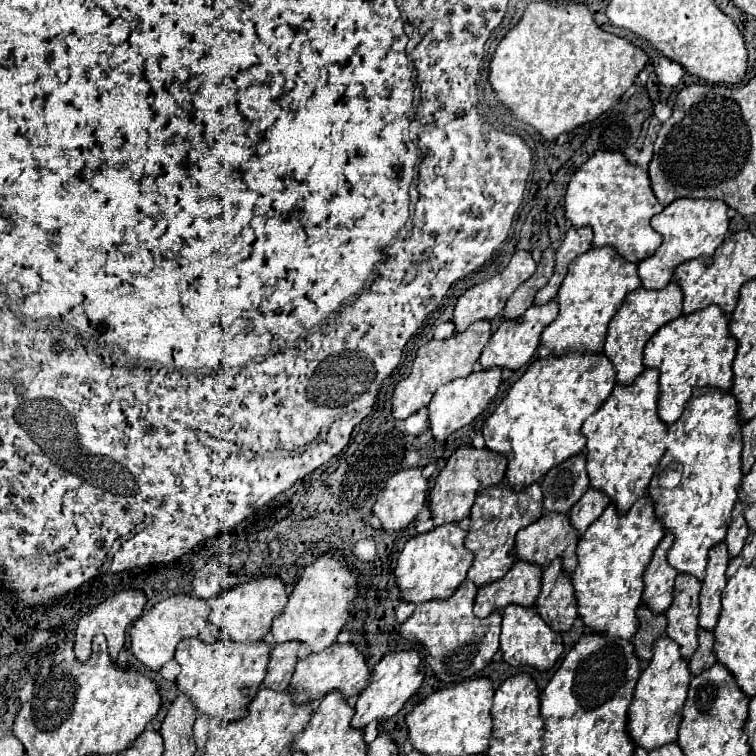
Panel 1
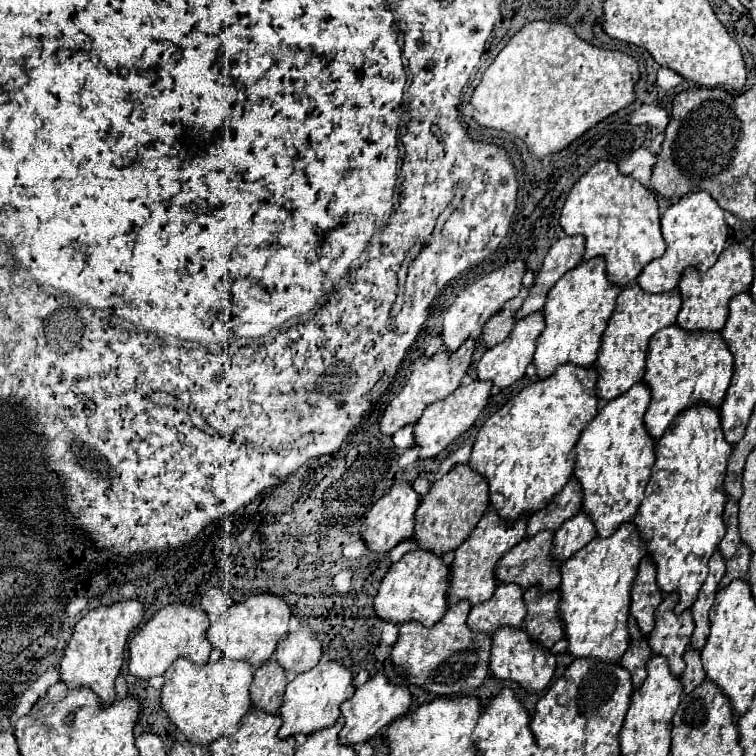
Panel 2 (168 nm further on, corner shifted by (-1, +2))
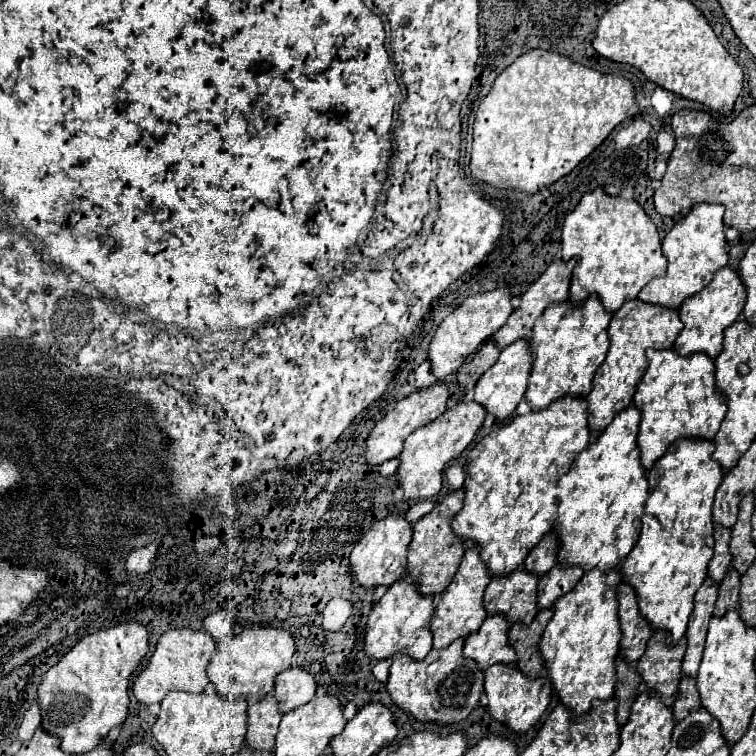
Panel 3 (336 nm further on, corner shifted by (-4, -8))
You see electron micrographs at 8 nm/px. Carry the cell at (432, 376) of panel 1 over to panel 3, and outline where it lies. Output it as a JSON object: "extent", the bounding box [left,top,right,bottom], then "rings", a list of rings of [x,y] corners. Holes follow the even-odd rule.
{"extent":[365,382,449,468],"rings":[[[437,382],[437,384],[433,384],[433,386],[425,388],[425,390],[413,392],[411,396],[403,398],[401,402],[397,402],[397,406],[391,412],[387,412],[375,424],[375,428],[371,430],[371,434],[365,440],[365,444],[367,444],[367,448],[365,448],[365,462],[367,462],[367,466],[373,468],[373,466],[379,466],[379,464],[383,464],[383,462],[387,462],[391,458],[397,458],[399,452],[403,450],[403,442],[405,442],[405,438],[409,434],[413,434],[417,428],[433,422],[437,416],[441,416],[441,412],[445,412],[447,398],[449,398],[447,384]]]}

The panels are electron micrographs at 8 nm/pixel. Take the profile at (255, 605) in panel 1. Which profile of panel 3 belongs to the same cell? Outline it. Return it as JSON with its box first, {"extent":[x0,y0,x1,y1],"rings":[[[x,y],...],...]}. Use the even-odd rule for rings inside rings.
{"extent":[207,626,295,704],"rings":[[[265,626],[243,628],[243,632],[237,634],[235,638],[217,642],[215,656],[211,658],[207,670],[209,680],[221,698],[225,700],[243,698],[247,700],[247,704],[255,704],[273,692],[275,678],[287,668],[291,668],[293,654],[295,654],[295,642],[289,632]]]}

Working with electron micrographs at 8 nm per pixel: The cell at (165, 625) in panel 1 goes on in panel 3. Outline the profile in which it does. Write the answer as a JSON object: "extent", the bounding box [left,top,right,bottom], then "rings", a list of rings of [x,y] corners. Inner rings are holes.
{"extent":[133,628,215,706],"rings":[[[175,628],[165,632],[153,656],[149,658],[149,664],[145,670],[133,678],[133,694],[143,706],[159,704],[169,692],[173,690],[183,690],[183,692],[193,692],[201,694],[205,692],[209,678],[207,678],[207,666],[211,660],[211,654],[215,652],[215,640],[211,638],[209,632],[195,632],[189,628]]]}

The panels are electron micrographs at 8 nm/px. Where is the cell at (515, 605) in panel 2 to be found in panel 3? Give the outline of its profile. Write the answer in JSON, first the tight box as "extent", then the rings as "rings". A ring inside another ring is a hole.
{"extent":[463,616,515,670],"rings":[[[489,616],[483,626],[465,640],[463,656],[475,660],[483,670],[493,664],[511,666],[515,662],[515,650],[507,648],[507,624],[503,624],[499,616]]]}

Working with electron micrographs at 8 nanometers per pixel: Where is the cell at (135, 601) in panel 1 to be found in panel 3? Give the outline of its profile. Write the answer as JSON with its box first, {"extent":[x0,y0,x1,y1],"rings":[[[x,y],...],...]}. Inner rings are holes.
{"extent":[37,622,149,754],"rings":[[[123,622],[81,638],[55,666],[47,670],[39,688],[37,704],[41,708],[41,728],[59,736],[59,748],[67,754],[91,752],[111,728],[121,726],[129,708],[131,676],[149,654],[147,630],[139,622]],[[83,696],[83,698],[69,698]]]}

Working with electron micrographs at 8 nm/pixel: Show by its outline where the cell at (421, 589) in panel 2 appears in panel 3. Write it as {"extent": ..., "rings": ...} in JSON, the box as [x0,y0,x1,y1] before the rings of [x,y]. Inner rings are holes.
{"extent":[363,580,435,660],"rings":[[[405,580],[395,582],[395,586],[391,586],[385,592],[385,596],[373,606],[367,618],[365,646],[363,646],[365,654],[371,660],[387,660],[401,652],[411,660],[423,660],[433,644],[433,636],[429,632],[429,622],[431,616],[435,614],[433,610],[435,610],[433,596],[421,596],[415,584],[409,584]]]}

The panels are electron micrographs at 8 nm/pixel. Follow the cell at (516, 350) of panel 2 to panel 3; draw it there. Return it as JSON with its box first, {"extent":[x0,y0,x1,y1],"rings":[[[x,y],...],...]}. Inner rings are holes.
{"extent":[473,340,531,422],"rings":[[[527,340],[509,344],[507,348],[501,350],[499,360],[477,380],[473,400],[477,404],[481,404],[489,414],[493,414],[497,422],[503,422],[507,416],[511,416],[515,412],[515,408],[523,400],[529,368],[531,368],[531,352],[527,352]]]}

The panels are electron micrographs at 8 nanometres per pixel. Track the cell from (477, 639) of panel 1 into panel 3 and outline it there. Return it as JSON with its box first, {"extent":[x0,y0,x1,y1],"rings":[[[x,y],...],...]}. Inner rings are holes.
{"extent":[385,640,483,726],"rings":[[[455,640],[443,650],[431,650],[421,662],[395,656],[385,686],[393,704],[411,714],[417,722],[451,726],[465,720],[477,708],[483,694],[483,672],[463,656],[463,640]]]}

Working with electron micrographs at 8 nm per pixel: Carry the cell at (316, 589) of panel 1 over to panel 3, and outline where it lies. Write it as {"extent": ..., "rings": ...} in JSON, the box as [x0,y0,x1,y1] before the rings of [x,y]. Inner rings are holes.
{"extent":[275,668,317,714],"rings":[[[289,668],[287,672],[279,674],[279,680],[275,680],[275,700],[279,704],[279,712],[287,714],[311,700],[315,696],[317,684],[307,674],[307,670],[301,668]]]}

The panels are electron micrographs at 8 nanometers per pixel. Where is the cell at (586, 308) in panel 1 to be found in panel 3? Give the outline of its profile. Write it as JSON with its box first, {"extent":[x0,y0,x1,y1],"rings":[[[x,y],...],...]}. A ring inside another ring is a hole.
{"extent":[525,296,609,412],"rings":[[[597,296],[587,298],[583,306],[567,302],[555,304],[543,312],[541,320],[535,322],[529,336],[529,350],[533,354],[531,374],[525,390],[525,400],[533,412],[547,408],[561,396],[585,398],[591,392],[595,370],[603,364],[609,350],[609,314]]]}

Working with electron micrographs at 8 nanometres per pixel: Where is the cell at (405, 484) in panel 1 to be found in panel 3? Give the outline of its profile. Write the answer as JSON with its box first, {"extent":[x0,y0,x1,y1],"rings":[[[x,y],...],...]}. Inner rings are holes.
{"extent":[349,514,411,588],"rings":[[[391,514],[375,522],[349,554],[349,570],[363,588],[391,586],[403,578],[407,566],[407,546],[411,542],[411,524],[403,514]]]}

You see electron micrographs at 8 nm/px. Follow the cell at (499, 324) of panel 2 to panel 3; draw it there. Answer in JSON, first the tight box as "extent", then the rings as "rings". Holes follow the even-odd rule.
{"extent":[457,340,501,400],"rings":[[[487,340],[471,356],[467,356],[463,366],[459,366],[457,382],[459,382],[461,390],[463,390],[463,400],[471,400],[477,378],[499,358],[499,352],[501,350],[491,340]]]}

